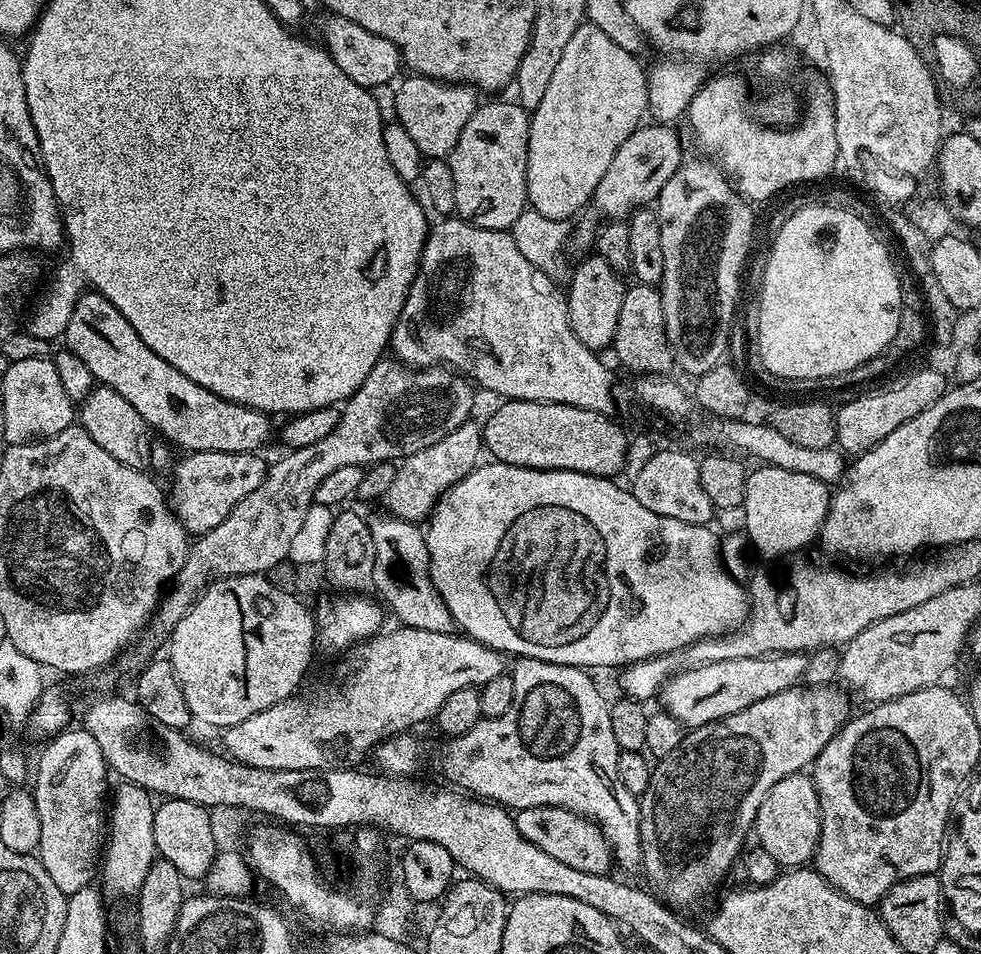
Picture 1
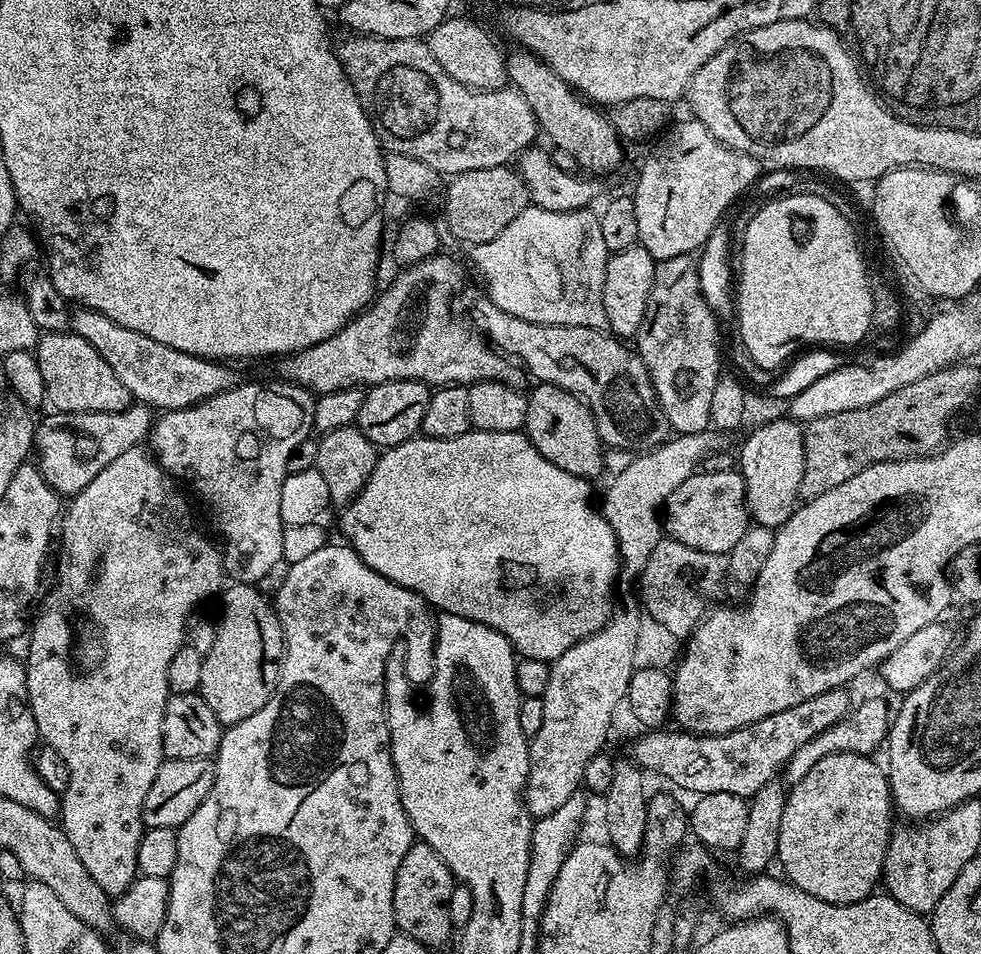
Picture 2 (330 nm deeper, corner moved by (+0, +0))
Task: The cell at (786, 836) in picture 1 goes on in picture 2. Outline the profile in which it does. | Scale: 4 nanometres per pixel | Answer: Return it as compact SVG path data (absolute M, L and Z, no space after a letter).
M832 752L818 762L814 762L814 766L810 766L810 770L806 774L806 778L802 778L802 782L793 784L787 789L784 798L784 809L782 810L782 826L778 830L776 860L778 864L784 867L785 873L783 872L783 875L788 883L794 885L798 890L806 890L806 894L814 894L814 898L822 898L822 902L830 902L831 904L862 902L867 896L873 895L881 883L884 859L886 858L886 850L888 849L888 839L891 838L894 831L894 823L892 824L894 805L892 803L892 790L888 786L885 769L881 765L879 768L872 759L871 755L863 756L862 754L854 754L853 752Z

